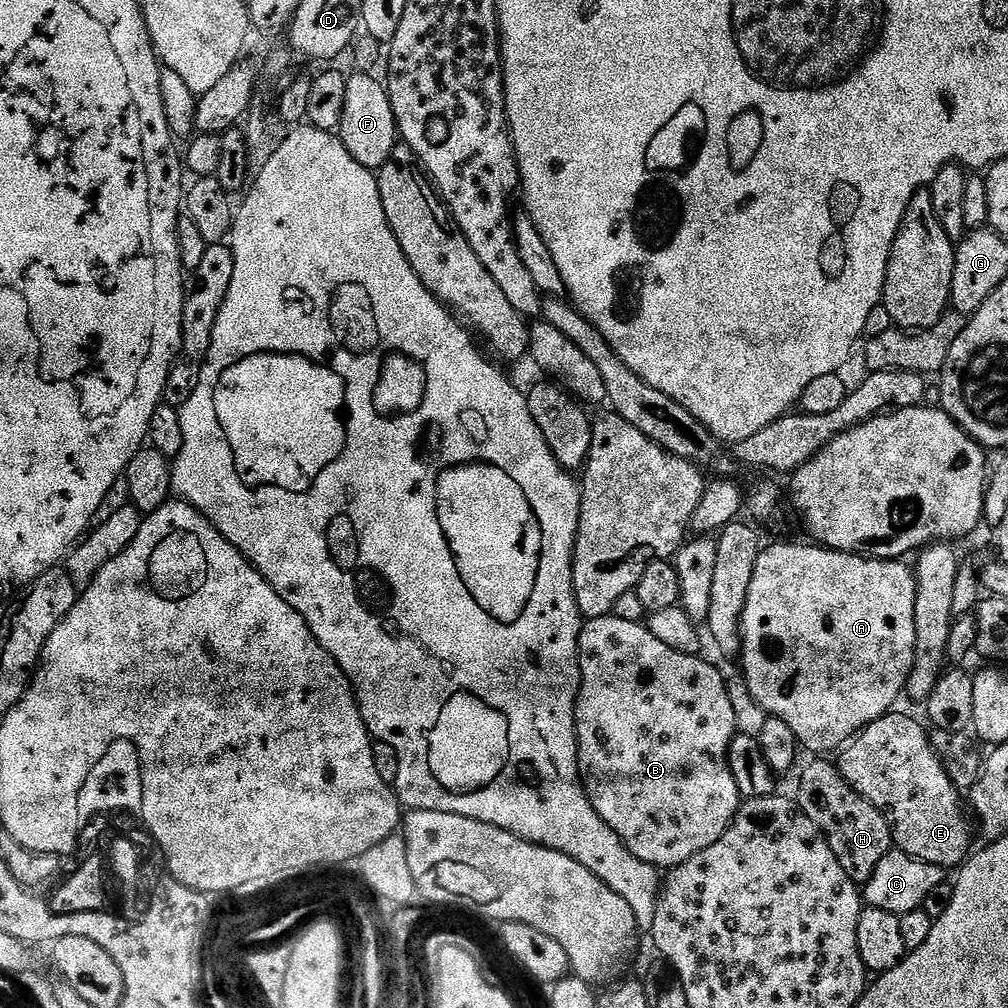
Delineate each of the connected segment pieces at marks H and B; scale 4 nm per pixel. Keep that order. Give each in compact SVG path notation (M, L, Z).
M812 758L800 776L800 796L798 806L820 828L820 833L828 839L830 850L838 858L842 870L857 885L868 882L868 876L882 862L887 852L893 851L892 825L880 809L862 798L842 778L839 767L828 758Z
M614 615L594 616L583 621L580 630L580 693L576 695L576 737L578 738L578 758L580 759L580 778L588 793L594 810L618 834L618 838L634 855L647 864L660 870L671 870L694 858L702 850L714 846L722 834L732 824L736 812L741 806L740 784L728 765L728 751L732 748L732 739L736 736L736 708L728 697L728 688L724 685L724 676L712 664L700 660L699 655L682 654L670 650L666 642L658 642L650 634L647 623L626 622L626 618Z

